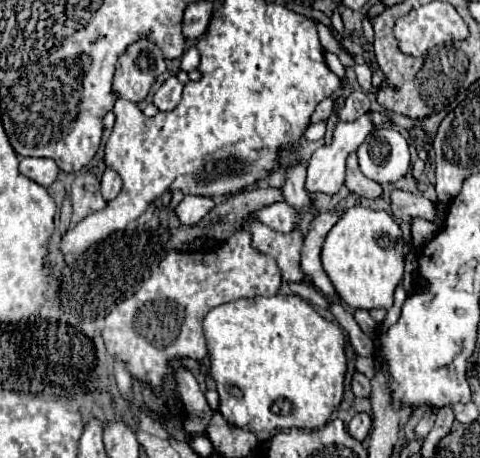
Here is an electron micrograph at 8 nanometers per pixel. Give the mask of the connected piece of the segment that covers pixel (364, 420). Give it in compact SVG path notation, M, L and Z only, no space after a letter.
M356 413L356 415L352 417L352 421L348 423L348 433L350 433L352 439L364 441L366 435L368 435L368 431L370 431L370 425L372 425L370 415L366 415L366 413Z

